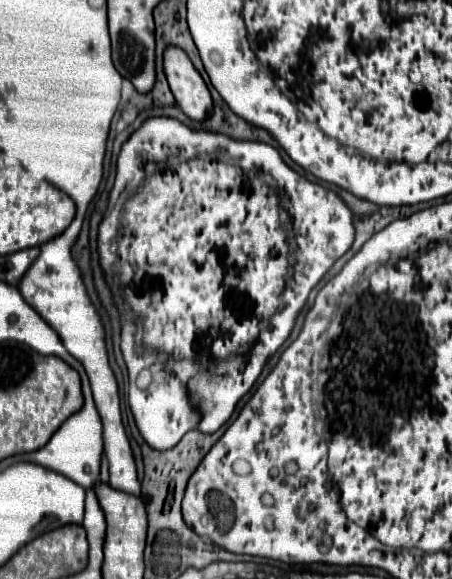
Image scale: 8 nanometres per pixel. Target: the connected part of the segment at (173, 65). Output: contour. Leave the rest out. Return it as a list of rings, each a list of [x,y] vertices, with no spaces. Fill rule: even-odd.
[[[168,47],[168,51],[164,51],[164,73],[178,107],[190,119],[200,121],[210,115],[210,91],[192,61],[188,59],[188,55],[180,51],[180,47]]]

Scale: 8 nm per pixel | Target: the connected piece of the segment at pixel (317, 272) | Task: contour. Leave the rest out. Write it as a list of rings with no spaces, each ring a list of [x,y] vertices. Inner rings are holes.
[[[150,117],[150,119],[146,119],[146,121],[144,121],[144,123],[142,123],[142,125],[140,125],[140,129],[138,129],[138,131],[134,131],[134,133],[132,133],[132,137],[130,137],[130,139],[128,139],[128,141],[126,141],[126,142],[125,142],[125,143],[124,143],[124,144],[123,144],[123,146],[122,146],[122,148],[121,148],[121,151],[120,151],[120,153],[119,153],[119,157],[118,157],[118,160],[117,160],[117,172],[116,172],[116,178],[115,178],[115,182],[114,182],[114,185],[113,185],[113,188],[112,188],[112,190],[111,190],[111,192],[110,192],[110,195],[109,195],[109,202],[111,202],[111,194],[117,194],[117,196],[118,196],[118,195],[120,195],[120,194],[121,194],[121,196],[120,196],[120,198],[119,198],[119,199],[118,199],[118,201],[117,201],[117,203],[116,203],[116,204],[115,204],[115,206],[108,206],[108,208],[107,208],[107,210],[106,210],[106,212],[105,212],[105,213],[106,213],[106,214],[105,214],[105,215],[104,215],[104,217],[103,217],[103,219],[102,219],[102,221],[103,221],[103,222],[101,222],[101,223],[100,223],[100,225],[99,225],[99,232],[98,232],[98,253],[99,253],[99,257],[100,257],[100,265],[101,265],[101,267],[102,267],[102,269],[103,269],[103,272],[104,272],[104,277],[105,277],[105,279],[110,279],[110,280],[109,280],[109,281],[111,281],[111,283],[109,283],[109,286],[110,286],[110,288],[111,288],[111,291],[112,291],[112,293],[113,293],[113,295],[114,295],[114,297],[115,297],[115,302],[116,302],[116,306],[121,306],[121,304],[122,304],[122,305],[125,305],[125,301],[124,301],[124,299],[126,299],[126,303],[128,303],[128,307],[130,307],[130,311],[132,311],[132,319],[134,319],[134,321],[136,321],[136,323],[142,323],[142,329],[144,329],[144,333],[142,333],[142,343],[144,343],[144,345],[146,345],[146,347],[150,347],[150,349],[154,349],[154,351],[153,351],[153,350],[150,350],[150,349],[144,349],[144,350],[143,350],[143,351],[142,351],[142,352],[139,352],[139,353],[138,353],[138,352],[136,352],[136,350],[135,350],[135,340],[134,340],[134,339],[135,339],[135,334],[136,334],[136,325],[135,325],[135,323],[133,323],[133,322],[128,322],[128,321],[126,321],[126,323],[124,323],[124,324],[122,324],[122,330],[121,330],[121,331],[122,331],[122,332],[123,332],[123,331],[124,331],[124,332],[125,332],[125,331],[126,331],[126,332],[127,332],[127,333],[121,333],[121,351],[122,351],[122,355],[123,355],[123,358],[124,358],[124,360],[125,360],[125,362],[126,362],[126,365],[127,365],[127,369],[128,369],[128,376],[129,376],[129,393],[128,393],[128,403],[130,403],[130,409],[132,409],[132,415],[134,415],[134,421],[136,421],[136,427],[138,427],[138,425],[140,425],[140,427],[138,427],[138,429],[140,429],[140,435],[142,435],[142,437],[144,437],[144,441],[146,441],[146,443],[148,443],[148,445],[150,445],[150,447],[156,447],[156,451],[168,451],[168,447],[176,447],[176,443],[180,443],[180,439],[182,439],[182,437],[184,437],[184,435],[186,435],[186,433],[188,433],[188,431],[190,431],[190,429],[197,429],[197,430],[199,430],[199,431],[200,431],[200,432],[202,432],[202,433],[204,433],[204,434],[212,434],[212,433],[214,433],[214,432],[215,432],[215,431],[218,431],[218,429],[220,429],[220,427],[222,427],[222,425],[224,425],[224,423],[226,423],[226,421],[228,421],[228,419],[230,419],[230,417],[232,417],[232,413],[234,413],[234,409],[236,409],[236,405],[238,405],[238,401],[240,401],[240,399],[241,399],[241,398],[242,398],[242,397],[244,397],[244,395],[246,395],[246,393],[248,393],[248,391],[250,391],[250,389],[252,389],[252,385],[254,385],[254,383],[256,383],[256,381],[258,381],[258,377],[260,377],[260,373],[262,373],[262,369],[264,369],[264,365],[266,365],[266,363],[268,363],[268,359],[270,359],[270,357],[272,357],[272,355],[274,355],[274,353],[276,353],[276,351],[278,351],[278,349],[280,349],[280,347],[282,347],[282,345],[284,345],[284,341],[286,341],[286,339],[288,339],[288,337],[290,337],[290,333],[292,333],[292,329],[294,329],[294,325],[296,325],[296,319],[298,319],[298,315],[300,315],[300,311],[302,311],[302,309],[304,309],[304,305],[306,305],[306,301],[308,301],[308,295],[310,295],[310,291],[312,291],[312,289],[314,289],[314,287],[316,287],[316,285],[318,285],[318,283],[320,283],[320,281],[322,281],[322,277],[324,277],[324,275],[326,275],[326,273],[328,273],[328,271],[330,271],[330,267],[332,267],[332,265],[334,265],[334,261],[337,261],[337,260],[338,260],[338,259],[339,259],[339,258],[340,258],[340,257],[342,257],[342,255],[344,255],[344,253],[346,253],[346,251],[348,251],[348,249],[350,249],[350,247],[352,247],[352,243],[354,243],[354,225],[352,225],[352,211],[348,211],[348,205],[346,205],[346,203],[344,203],[344,201],[342,201],[342,199],[340,199],[340,197],[338,197],[338,195],[336,195],[336,193],[334,193],[334,191],[330,191],[330,189],[324,189],[324,187],[322,187],[322,185],[318,185],[318,183],[312,183],[312,181],[308,181],[308,179],[306,179],[306,177],[302,177],[302,175],[298,175],[298,173],[296,173],[296,171],[294,171],[294,169],[292,169],[292,167],[288,167],[288,165],[286,165],[286,163],[284,163],[284,159],[282,159],[282,157],[280,157],[280,153],[278,153],[278,149],[276,149],[276,147],[272,147],[272,145],[268,145],[268,143],[260,143],[260,141],[236,141],[236,139],[228,139],[228,137],[226,137],[226,135],[216,135],[216,133],[214,133],[214,131],[206,131],[206,129],[192,129],[192,127],[188,127],[188,125],[184,125],[184,123],[182,123],[182,121],[178,121],[178,119],[172,119],[172,117]],[[148,162],[150,162],[150,163],[156,163],[156,169],[158,169],[158,171],[156,171],[156,173],[152,173],[152,175],[148,175],[148,177],[144,177],[144,181],[142,181],[142,185],[140,185],[140,187],[138,187],[138,189],[136,189],[136,193],[134,193],[134,195],[130,195],[130,197],[128,197],[128,193],[127,193],[127,192],[124,192],[124,190],[125,190],[125,188],[126,188],[126,186],[127,186],[127,184],[128,184],[128,183],[129,183],[129,182],[131,182],[131,181],[132,181],[132,178],[142,178],[142,166],[143,166],[143,165],[144,165],[144,164],[145,164],[145,163],[148,163]],[[282,208],[283,208],[283,210],[284,210],[284,213],[285,213],[285,226],[286,226],[286,229],[287,229],[287,232],[288,232],[288,233],[286,233],[286,229],[284,229],[284,225],[282,225],[282,223],[280,223],[280,211],[282,211]],[[230,241],[234,241],[234,255],[230,255],[230,251],[228,251],[228,243],[230,243]],[[290,245],[291,245],[291,247],[292,247],[292,249],[293,249],[293,255],[292,255],[292,258],[293,258],[293,261],[294,261],[294,264],[295,264],[295,265],[294,265],[294,268],[293,268],[293,275],[290,275],[290,271],[288,271],[288,267],[290,267]],[[146,275],[150,275],[150,277],[158,277],[158,289],[152,289],[152,291],[140,291],[140,289],[138,289],[138,287],[136,287],[136,283],[138,283],[138,281],[142,281],[142,279],[144,279],[144,277],[146,277]],[[232,289],[236,289],[236,291],[242,291],[242,293],[244,293],[244,295],[248,295],[248,299],[250,299],[250,303],[254,303],[254,317],[256,317],[256,319],[258,319],[258,321],[256,321],[256,325],[254,325],[254,327],[248,327],[248,331],[246,331],[246,329],[244,329],[244,327],[242,327],[242,329],[236,329],[236,321],[234,321],[234,319],[232,319],[232,313],[230,313],[230,311],[228,311],[228,293],[230,293],[230,291],[232,291]],[[232,355],[234,355],[234,357],[244,357],[244,355],[248,355],[248,356],[249,356],[249,358],[250,358],[250,359],[249,359],[249,363],[247,363],[247,364],[246,364],[246,366],[245,366],[245,367],[244,367],[244,368],[243,368],[243,369],[242,369],[242,370],[241,370],[241,371],[240,371],[240,372],[238,372],[238,373],[232,373],[232,368],[230,368],[230,367],[231,367],[231,366],[220,366],[220,364],[219,364],[219,363],[226,363],[226,361],[228,361],[228,359],[230,359],[230,357],[232,357]],[[168,361],[179,361],[179,362],[176,362],[176,363],[174,363],[174,364],[173,364],[173,368],[171,368],[171,367],[170,367],[170,366],[169,366],[169,364],[168,364]],[[204,368],[207,368],[207,369],[208,369],[208,371],[210,371],[210,374],[209,374],[209,375],[200,375],[200,373],[201,373],[201,372],[202,372],[202,370],[203,370],[203,369],[204,369]],[[144,369],[150,369],[150,371],[152,371],[152,383],[150,383],[150,387],[148,387],[148,389],[146,389],[146,391],[142,391],[142,389],[138,389],[138,387],[137,387],[137,385],[136,385],[136,378],[137,378],[137,376],[138,376],[138,375],[139,375],[139,373],[140,373],[140,372],[141,372],[141,371],[142,371],[142,370],[144,370]]]

